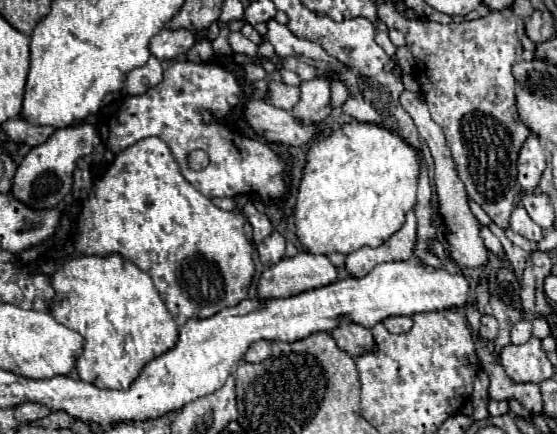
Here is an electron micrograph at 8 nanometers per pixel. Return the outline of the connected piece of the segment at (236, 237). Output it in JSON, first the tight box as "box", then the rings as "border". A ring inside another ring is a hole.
{"box":[72,138,254,326],"border":[[[144,138],[140,142],[136,142],[134,146],[126,148],[124,152],[120,152],[114,162],[110,164],[110,168],[102,175],[101,178],[97,178],[94,181],[90,194],[82,202],[82,210],[80,210],[80,216],[76,220],[76,226],[78,226],[78,232],[72,240],[72,246],[74,246],[74,252],[76,254],[96,254],[96,256],[108,256],[108,254],[114,254],[118,252],[122,258],[134,262],[140,270],[144,270],[146,274],[150,274],[150,278],[154,280],[154,286],[156,290],[160,292],[160,298],[164,300],[166,308],[170,310],[170,314],[174,316],[176,324],[182,326],[186,320],[190,318],[210,318],[214,314],[218,314],[222,308],[230,308],[234,304],[240,304],[246,296],[248,296],[248,288],[250,288],[250,282],[252,282],[252,276],[254,276],[254,262],[252,262],[252,244],[246,240],[244,236],[244,230],[242,230],[242,224],[244,224],[244,216],[242,212],[238,210],[238,214],[232,214],[232,212],[224,212],[220,208],[216,208],[212,204],[212,200],[208,200],[206,196],[202,196],[180,172],[178,168],[178,162],[174,160],[168,144],[164,140],[158,140],[158,138]]]}

